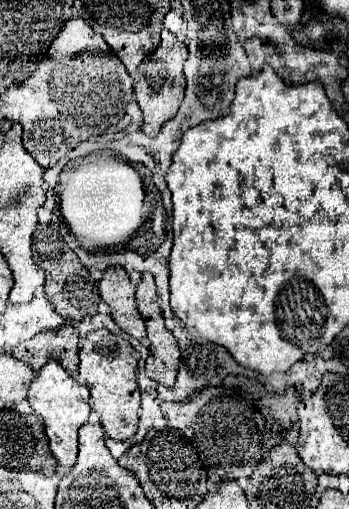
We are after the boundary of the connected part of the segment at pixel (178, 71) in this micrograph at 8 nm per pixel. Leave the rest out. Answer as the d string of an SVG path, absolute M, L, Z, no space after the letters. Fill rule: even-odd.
M160 44L152 56L144 58L142 64L138 66L138 78L134 82L134 94L136 94L136 101L142 114L144 114L144 122L142 122L142 130L148 136L156 136L160 126L170 120L184 98L184 88L182 84L186 84L184 74L182 74L182 66L184 60L188 56L188 48L186 46L164 46Z

